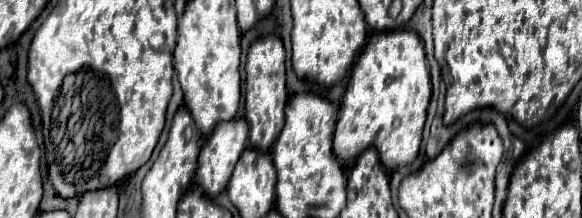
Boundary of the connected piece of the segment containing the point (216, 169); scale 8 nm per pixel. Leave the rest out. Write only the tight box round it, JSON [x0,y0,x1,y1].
[197,120,249,200]

